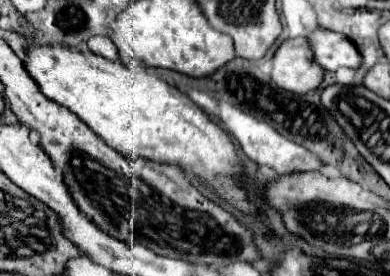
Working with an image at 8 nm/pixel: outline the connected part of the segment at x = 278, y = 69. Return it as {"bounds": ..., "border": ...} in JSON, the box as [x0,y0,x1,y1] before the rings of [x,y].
{"bounds":[272,37,324,93],"border":[[[306,37],[286,39],[272,57],[272,79],[290,93],[310,93],[324,81],[324,69],[314,61],[310,41]]]}

